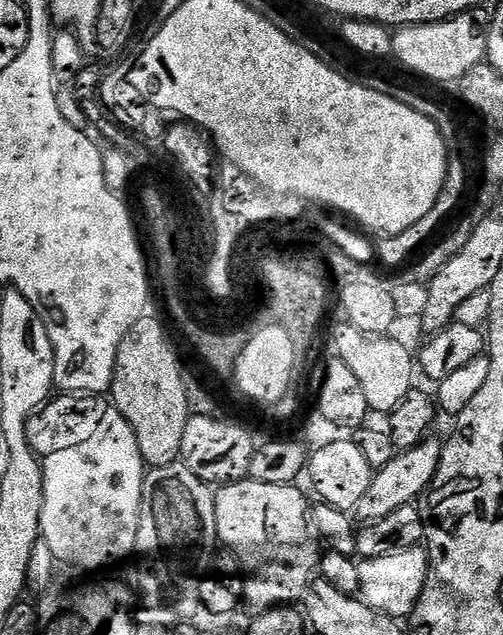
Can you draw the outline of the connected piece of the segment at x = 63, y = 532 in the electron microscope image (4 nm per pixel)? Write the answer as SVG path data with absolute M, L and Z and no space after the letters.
M115 409L104 417L95 436L87 443L68 448L67 452L42 461L44 474L44 497L40 515L39 539L50 546L50 554L61 565L69 564L80 572L100 572L103 568L112 568L119 560L127 558L137 551L138 522L142 506L144 473L146 465L138 450L138 438L130 430L130 422L122 418Z

